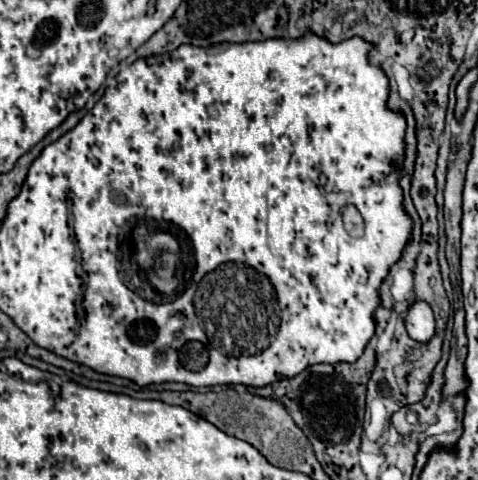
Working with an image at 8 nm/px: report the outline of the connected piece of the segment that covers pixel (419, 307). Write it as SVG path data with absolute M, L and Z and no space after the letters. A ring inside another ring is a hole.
M416 301L408 309L406 329L408 329L408 335L412 339L416 339L418 343L428 343L432 339L432 335L436 331L436 321L434 321L434 313L428 303Z

